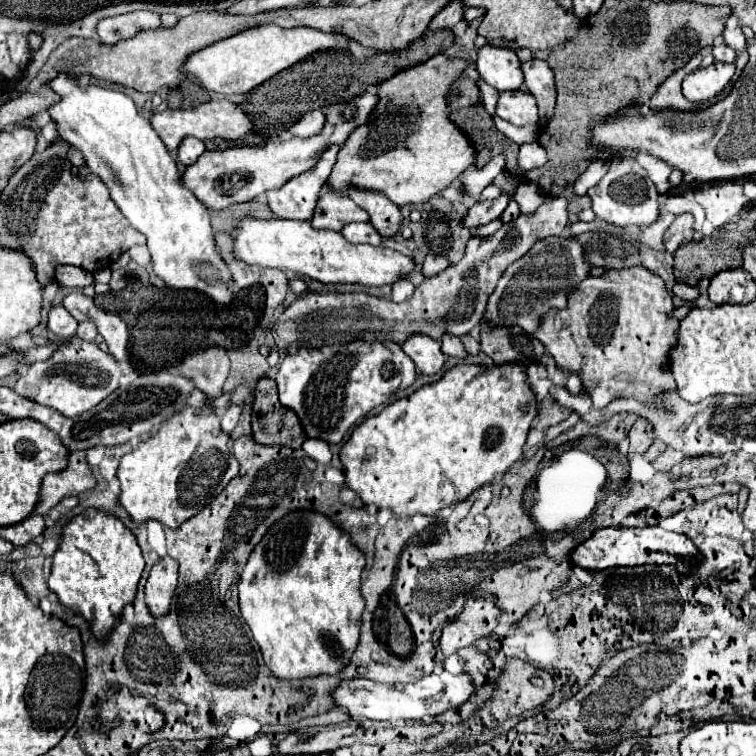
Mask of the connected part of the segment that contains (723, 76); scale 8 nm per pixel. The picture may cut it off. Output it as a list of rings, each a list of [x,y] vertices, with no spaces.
[[[712,63],[710,67],[700,67],[686,75],[682,81],[682,93],[690,101],[706,101],[718,95],[732,79],[734,65]]]

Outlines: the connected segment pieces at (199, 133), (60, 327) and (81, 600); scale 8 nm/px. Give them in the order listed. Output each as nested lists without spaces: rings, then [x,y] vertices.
[[[210,99],[210,101],[190,107],[190,109],[166,109],[166,111],[154,113],[150,117],[150,123],[152,123],[154,131],[160,135],[160,139],[164,141],[164,145],[168,147],[168,151],[178,149],[182,139],[186,139],[186,137],[196,137],[200,141],[212,141],[212,139],[240,141],[240,139],[246,139],[248,135],[256,133],[254,119],[250,119],[250,115],[246,117],[246,111],[242,111],[238,103],[218,101],[218,99]]]
[[[60,305],[60,307],[52,307],[48,313],[48,329],[50,333],[54,333],[60,339],[68,339],[76,333],[78,323],[74,321],[74,317]]]
[[[88,509],[86,513],[72,517],[70,523],[64,525],[62,543],[52,557],[52,571],[48,577],[48,587],[58,595],[62,605],[76,609],[90,623],[92,633],[98,639],[102,639],[110,633],[116,621],[116,615],[122,613],[122,607],[134,601],[142,571],[144,571],[144,559],[142,559],[136,535],[114,513],[100,511],[100,509]]]

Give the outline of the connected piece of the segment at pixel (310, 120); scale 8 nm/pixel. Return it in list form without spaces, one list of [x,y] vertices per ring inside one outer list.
[[[310,111],[306,115],[302,115],[296,123],[288,125],[286,131],[296,135],[296,137],[310,137],[316,135],[324,125],[324,113],[322,111]]]

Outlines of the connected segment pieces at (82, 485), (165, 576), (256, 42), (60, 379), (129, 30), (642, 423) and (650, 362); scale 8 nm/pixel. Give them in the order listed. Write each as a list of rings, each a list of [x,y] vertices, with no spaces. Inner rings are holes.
[[[72,451],[68,455],[68,465],[60,473],[48,473],[42,481],[38,505],[34,513],[46,515],[50,513],[62,497],[68,495],[80,495],[84,491],[94,489],[96,479],[86,463],[86,453],[84,451]]]
[[[162,557],[150,571],[146,583],[146,605],[152,615],[166,615],[170,609],[170,599],[178,583],[178,561],[172,557]]]
[[[260,25],[212,43],[202,51],[196,51],[194,55],[190,55],[190,59],[186,59],[182,71],[186,75],[192,75],[206,91],[218,95],[240,95],[252,91],[282,69],[292,67],[306,55],[324,49],[348,49],[348,39],[344,35],[324,33],[310,27],[282,29],[278,25]]]
[[[74,335],[70,343],[60,347],[50,359],[32,363],[26,373],[22,373],[22,377],[18,379],[14,391],[22,397],[34,399],[40,405],[56,409],[66,417],[76,417],[84,411],[90,411],[112,391],[116,391],[120,385],[120,377],[122,369],[110,353],[98,349],[96,343],[82,341]]]
[[[134,11],[118,17],[106,17],[98,23],[98,37],[106,45],[114,45],[122,39],[132,39],[142,29],[160,27],[160,17],[150,11]]]
[[[636,419],[628,433],[630,453],[644,453],[652,445],[652,431],[654,431],[652,423],[646,423],[646,419]]]
[[[628,267],[618,271],[606,271],[600,277],[588,277],[578,285],[578,291],[570,293],[564,311],[550,311],[534,337],[546,345],[546,351],[554,357],[556,365],[566,371],[580,373],[586,391],[592,397],[594,407],[602,409],[618,397],[632,397],[642,403],[654,403],[660,393],[674,391],[676,383],[668,371],[668,351],[676,345],[678,319],[668,313],[674,309],[664,281],[644,271],[644,267]]]

